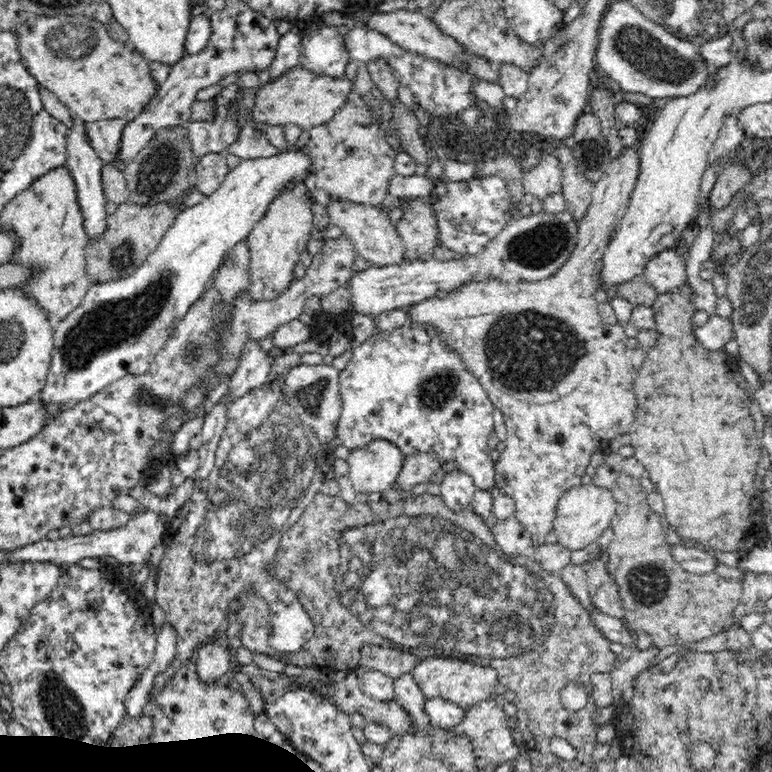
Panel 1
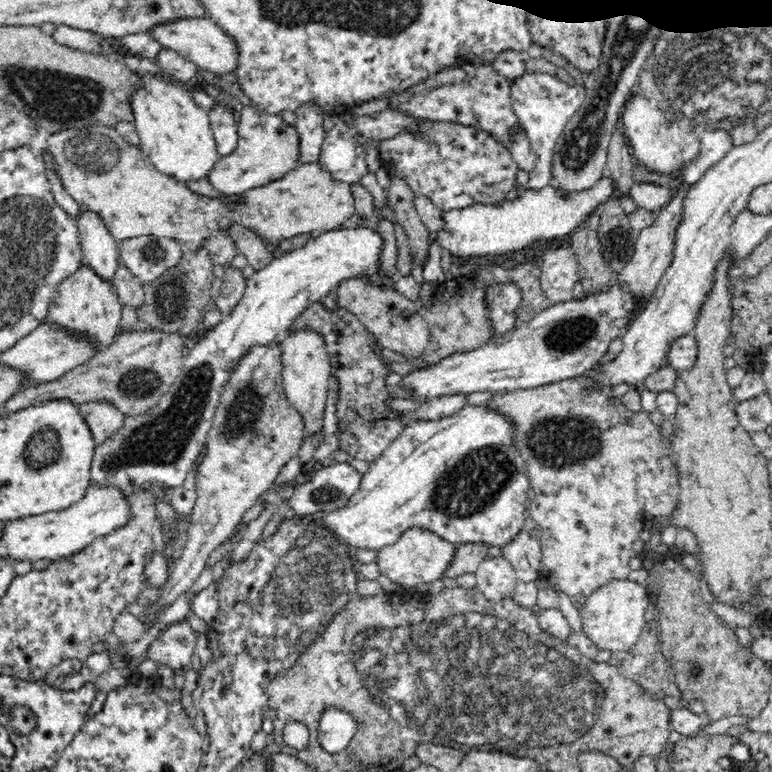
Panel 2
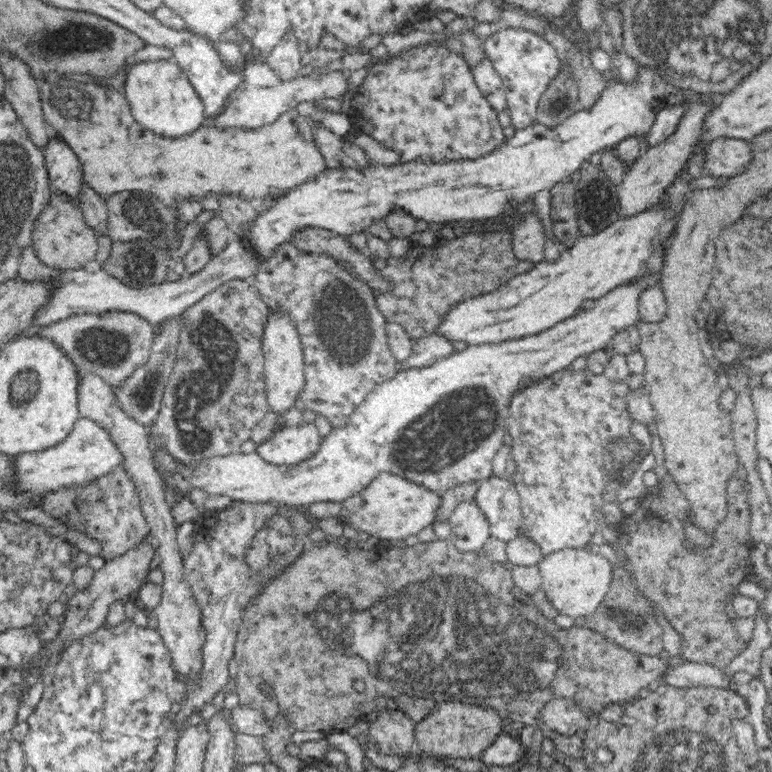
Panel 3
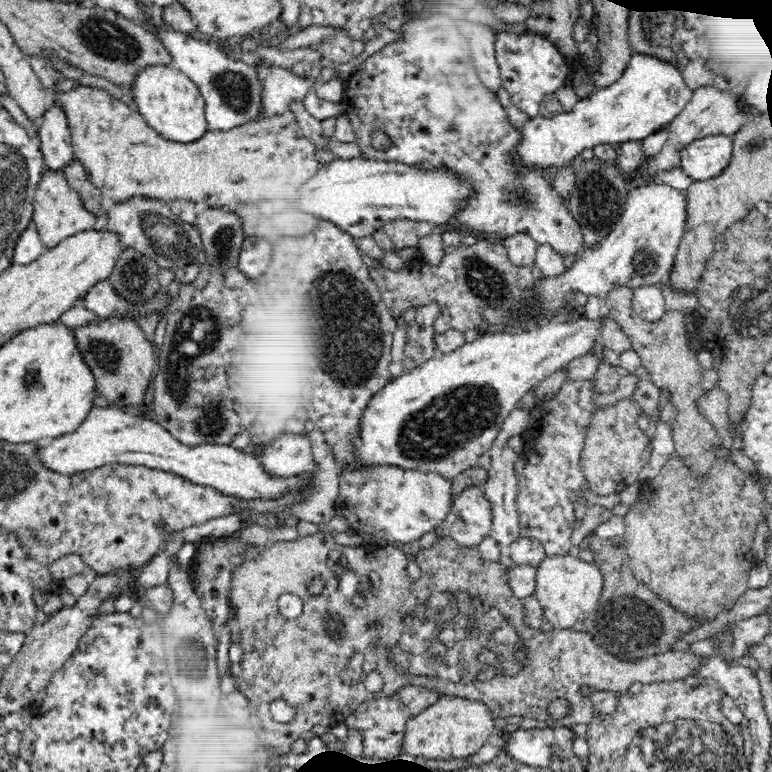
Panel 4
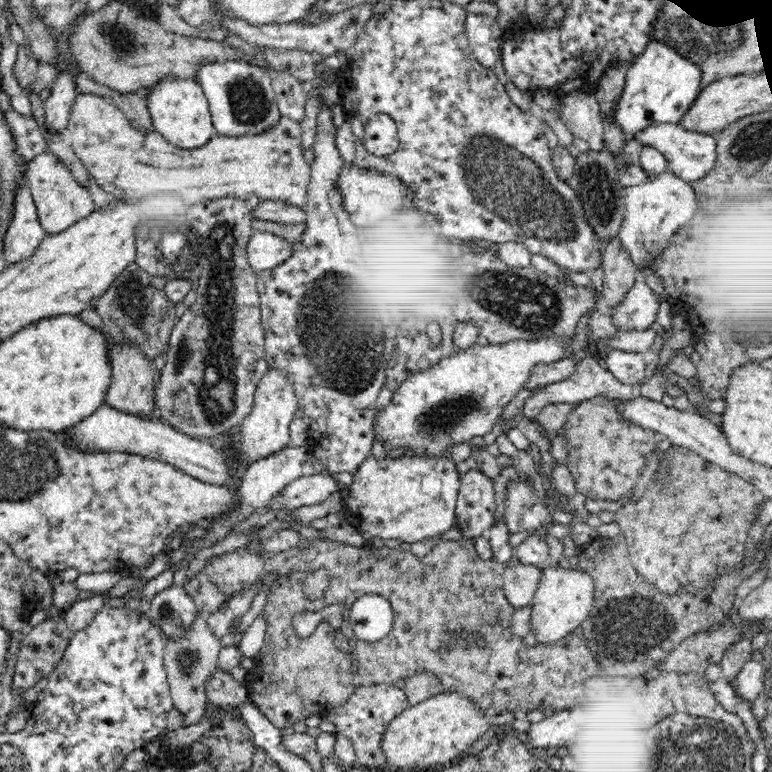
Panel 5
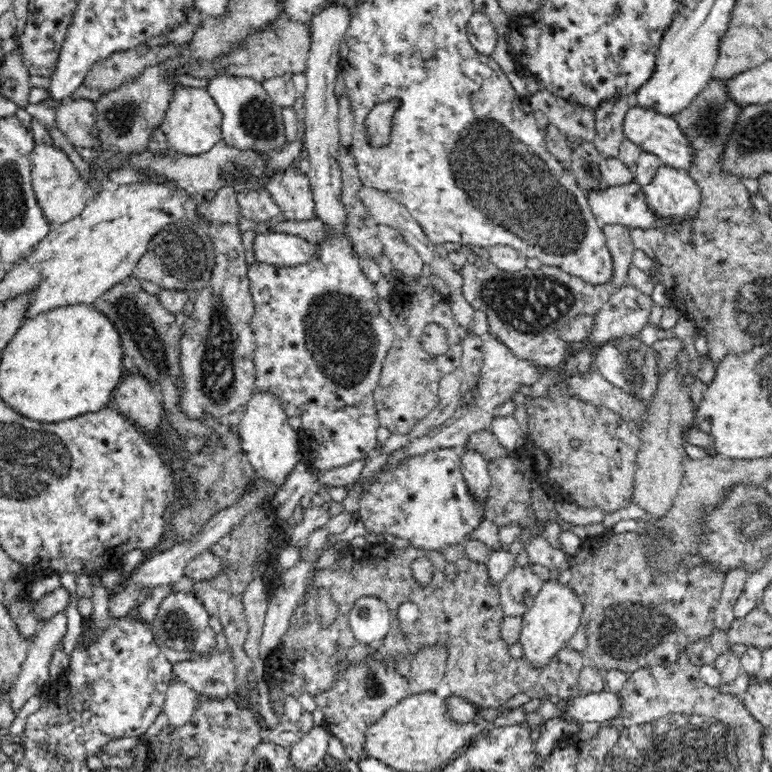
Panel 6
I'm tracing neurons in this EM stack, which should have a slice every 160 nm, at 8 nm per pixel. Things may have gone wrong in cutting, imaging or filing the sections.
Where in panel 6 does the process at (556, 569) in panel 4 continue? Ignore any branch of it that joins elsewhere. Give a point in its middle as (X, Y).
(555, 617)

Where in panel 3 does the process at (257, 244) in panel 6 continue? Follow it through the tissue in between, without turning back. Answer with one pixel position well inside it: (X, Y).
(72, 293)

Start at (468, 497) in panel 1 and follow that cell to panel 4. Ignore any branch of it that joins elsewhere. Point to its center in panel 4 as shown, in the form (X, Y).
(469, 522)

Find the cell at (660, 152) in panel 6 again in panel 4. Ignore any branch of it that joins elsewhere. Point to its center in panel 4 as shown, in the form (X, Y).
(707, 157)

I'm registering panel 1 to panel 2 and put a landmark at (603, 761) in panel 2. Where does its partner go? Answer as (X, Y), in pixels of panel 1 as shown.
(554, 670)

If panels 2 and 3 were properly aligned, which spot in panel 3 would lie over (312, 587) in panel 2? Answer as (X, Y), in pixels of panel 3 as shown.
(285, 542)

